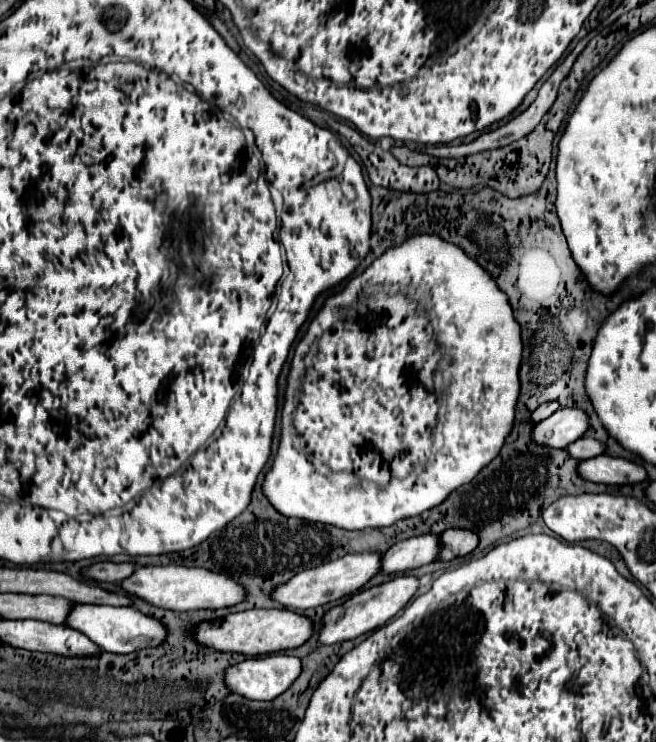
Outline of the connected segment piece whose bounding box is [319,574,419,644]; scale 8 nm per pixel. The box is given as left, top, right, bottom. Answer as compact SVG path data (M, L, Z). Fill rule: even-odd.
M397 576L381 586L373 586L367 590L361 590L357 594L353 594L349 600L345 600L341 606L329 610L323 618L323 626L319 630L319 640L323 644L335 644L335 642L343 642L343 640L353 640L357 636L363 636L379 626L383 626L385 622L389 622L399 610L405 608L405 604L413 598L413 594L419 588L419 578L417 576Z

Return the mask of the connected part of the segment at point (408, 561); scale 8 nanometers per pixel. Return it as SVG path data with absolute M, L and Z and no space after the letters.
M423 534L403 542L397 542L383 554L381 568L385 574L413 570L431 562L437 562L441 552L441 536L439 534Z

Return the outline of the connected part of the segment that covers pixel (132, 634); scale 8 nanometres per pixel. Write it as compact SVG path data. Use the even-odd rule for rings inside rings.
M79 604L69 614L67 626L85 632L95 644L99 644L107 652L115 654L131 654L141 648L155 648L165 642L167 628L161 620L153 616L145 616L135 608L115 608L115 606L91 606L91 604Z

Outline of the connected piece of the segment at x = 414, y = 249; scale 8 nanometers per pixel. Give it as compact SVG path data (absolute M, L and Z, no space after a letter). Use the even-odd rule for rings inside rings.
M415 234L401 246L385 250L361 276L355 276L351 284L331 300L335 300L337 306L351 306L357 300L357 294L369 284L383 284L375 286L375 290L363 298L363 304L371 312L375 308L381 310L377 318L359 316L355 322L351 316L349 320L347 316L339 320L344 312L331 313L329 330L309 330L295 348L287 376L281 442L261 484L263 496L271 508L285 518L301 518L305 522L335 526L341 530L367 530L387 528L403 518L419 516L425 510L443 504L443 500L459 486L469 484L493 458L497 458L505 438L513 430L515 406L521 390L519 368L523 358L523 340L521 326L513 316L509 298L499 290L493 276L467 256L461 246L447 242L437 234ZM389 286L397 286L399 292L391 292ZM425 292L431 292L429 314L439 326L435 332L427 314L415 314ZM314 338L317 338L317 352L311 368L305 368L303 356L312 350L310 348L315 348ZM443 346L453 358L453 394L447 396L447 416L443 426L445 446L437 454L435 462L427 464L431 454L431 426L435 424L437 412L437 390L443 390ZM321 460L331 468L327 476L315 466ZM365 482L379 488L375 494L371 492L367 514Z

